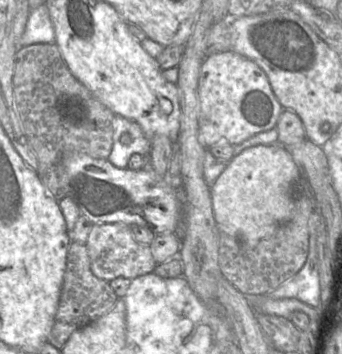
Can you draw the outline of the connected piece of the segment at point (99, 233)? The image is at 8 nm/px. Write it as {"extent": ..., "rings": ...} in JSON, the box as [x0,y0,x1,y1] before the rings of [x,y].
{"extent":[85,223,157,282],"rings":[[[123,223],[93,224],[85,246],[92,273],[106,282],[118,277],[134,279],[152,273],[157,265],[150,247],[138,243],[131,227]]]}

